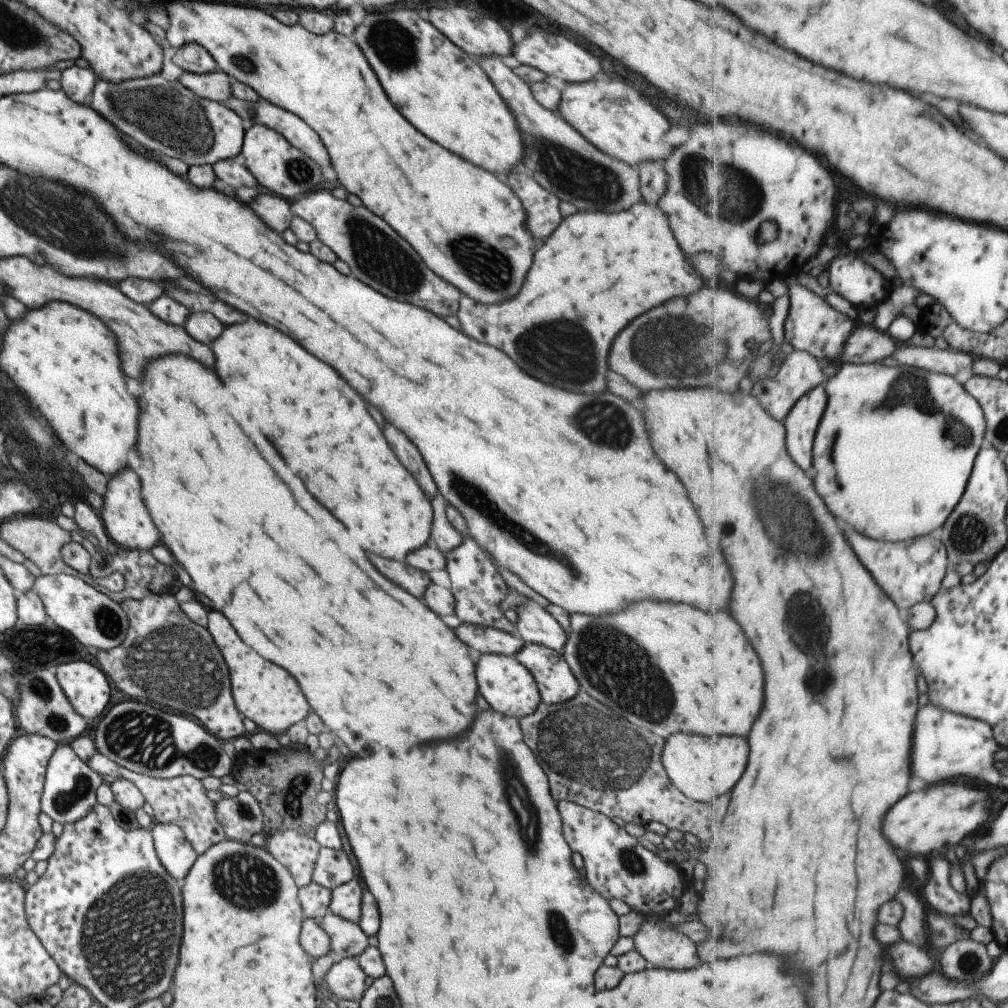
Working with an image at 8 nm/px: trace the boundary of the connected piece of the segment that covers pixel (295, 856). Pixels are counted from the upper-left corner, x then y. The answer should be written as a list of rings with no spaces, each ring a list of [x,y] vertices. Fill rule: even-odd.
[[[286,828],[284,832],[266,834],[266,849],[294,878],[298,888],[304,888],[312,882],[314,864],[321,846],[315,838]]]

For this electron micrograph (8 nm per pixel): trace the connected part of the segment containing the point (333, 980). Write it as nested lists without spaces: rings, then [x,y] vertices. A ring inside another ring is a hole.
[[[343,958],[334,963],[325,975],[325,984],[339,999],[362,1000],[366,992],[366,974],[355,958]]]

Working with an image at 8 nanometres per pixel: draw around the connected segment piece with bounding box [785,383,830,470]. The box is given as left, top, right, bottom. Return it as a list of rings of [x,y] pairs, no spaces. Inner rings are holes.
[[[825,383],[804,396],[785,420],[788,450],[805,470],[815,467],[815,443],[829,402],[830,395]]]

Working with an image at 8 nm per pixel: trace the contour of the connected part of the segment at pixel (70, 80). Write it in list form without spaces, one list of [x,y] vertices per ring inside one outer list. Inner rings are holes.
[[[74,65],[61,72],[61,89],[76,104],[88,104],[98,77],[90,67],[81,68]]]

